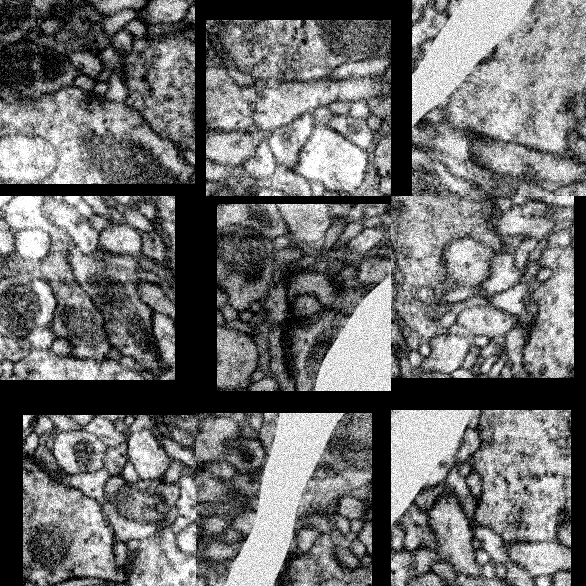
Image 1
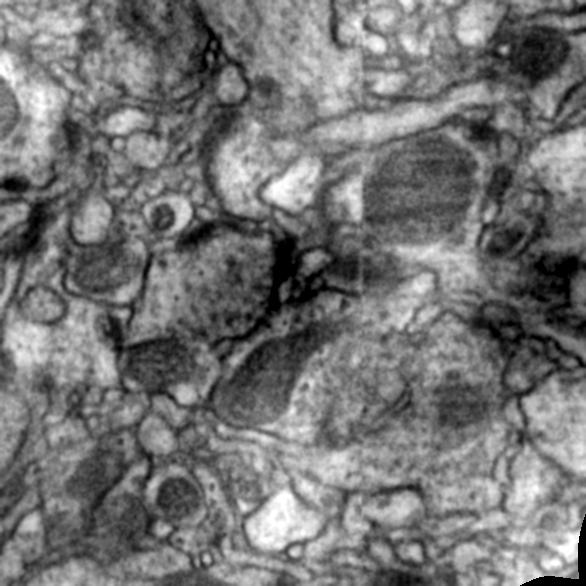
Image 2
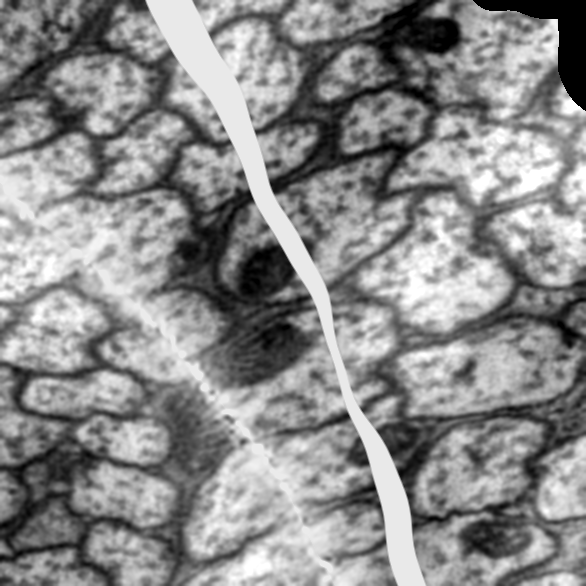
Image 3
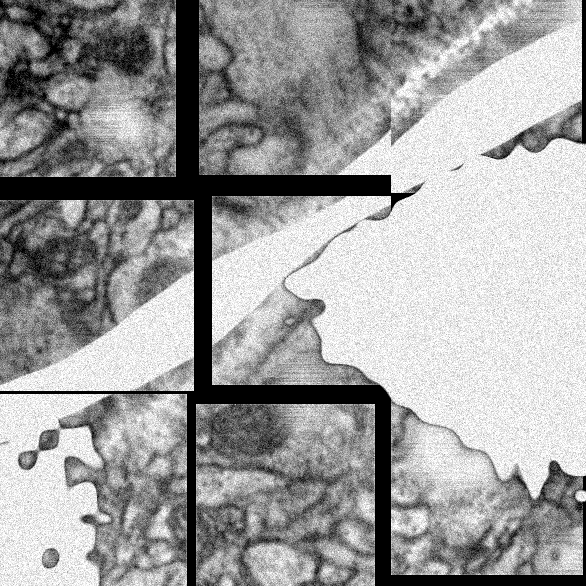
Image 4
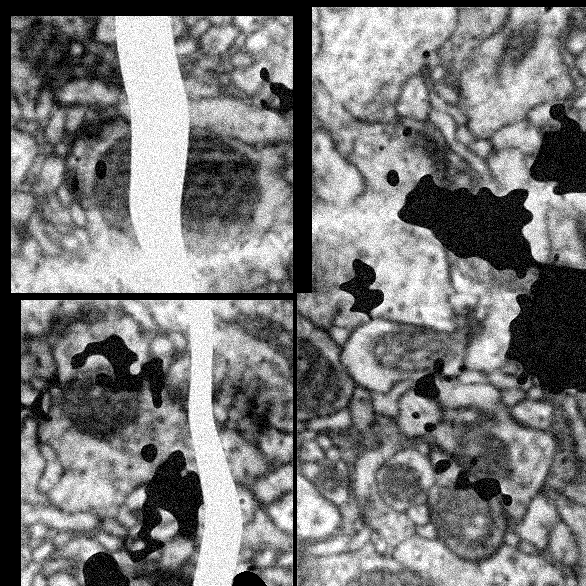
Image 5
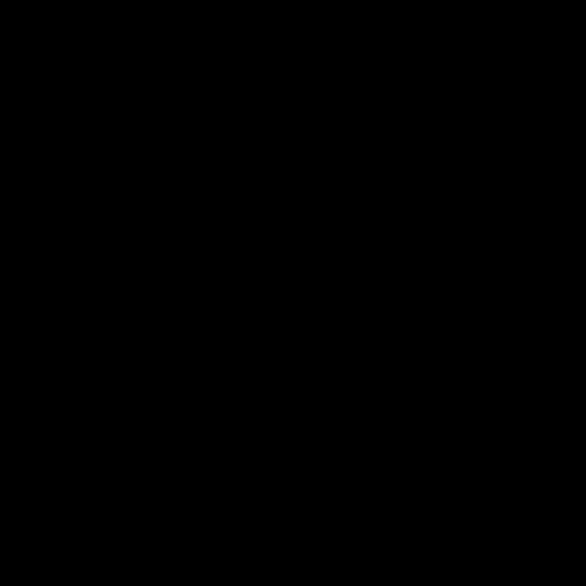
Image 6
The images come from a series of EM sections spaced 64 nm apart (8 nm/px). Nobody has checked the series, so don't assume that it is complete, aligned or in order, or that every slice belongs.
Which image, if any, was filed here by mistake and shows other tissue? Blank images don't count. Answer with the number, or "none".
3

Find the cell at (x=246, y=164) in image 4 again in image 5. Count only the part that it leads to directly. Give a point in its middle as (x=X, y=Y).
(x=333, y=179)

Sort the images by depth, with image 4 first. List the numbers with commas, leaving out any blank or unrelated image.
4, 1, 2, 5

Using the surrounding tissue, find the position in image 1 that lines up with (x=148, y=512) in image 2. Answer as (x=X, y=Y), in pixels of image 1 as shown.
(x=50, y=319)

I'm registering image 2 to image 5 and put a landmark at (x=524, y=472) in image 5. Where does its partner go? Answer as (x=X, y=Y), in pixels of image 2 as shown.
(x=61, y=484)

